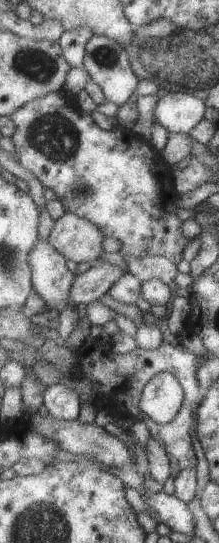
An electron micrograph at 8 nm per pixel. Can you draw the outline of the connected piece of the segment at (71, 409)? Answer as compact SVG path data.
M63 381L47 387L44 393L44 411L58 420L78 420L82 405L80 393Z

